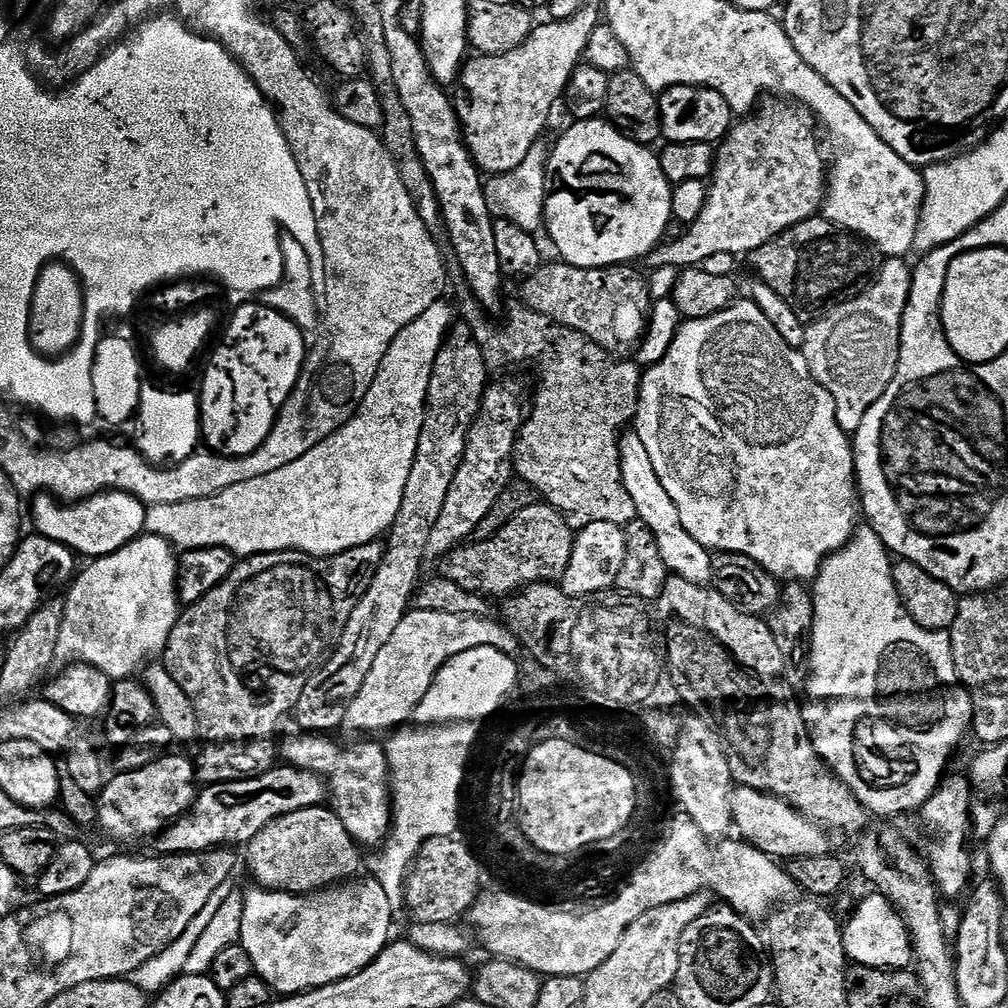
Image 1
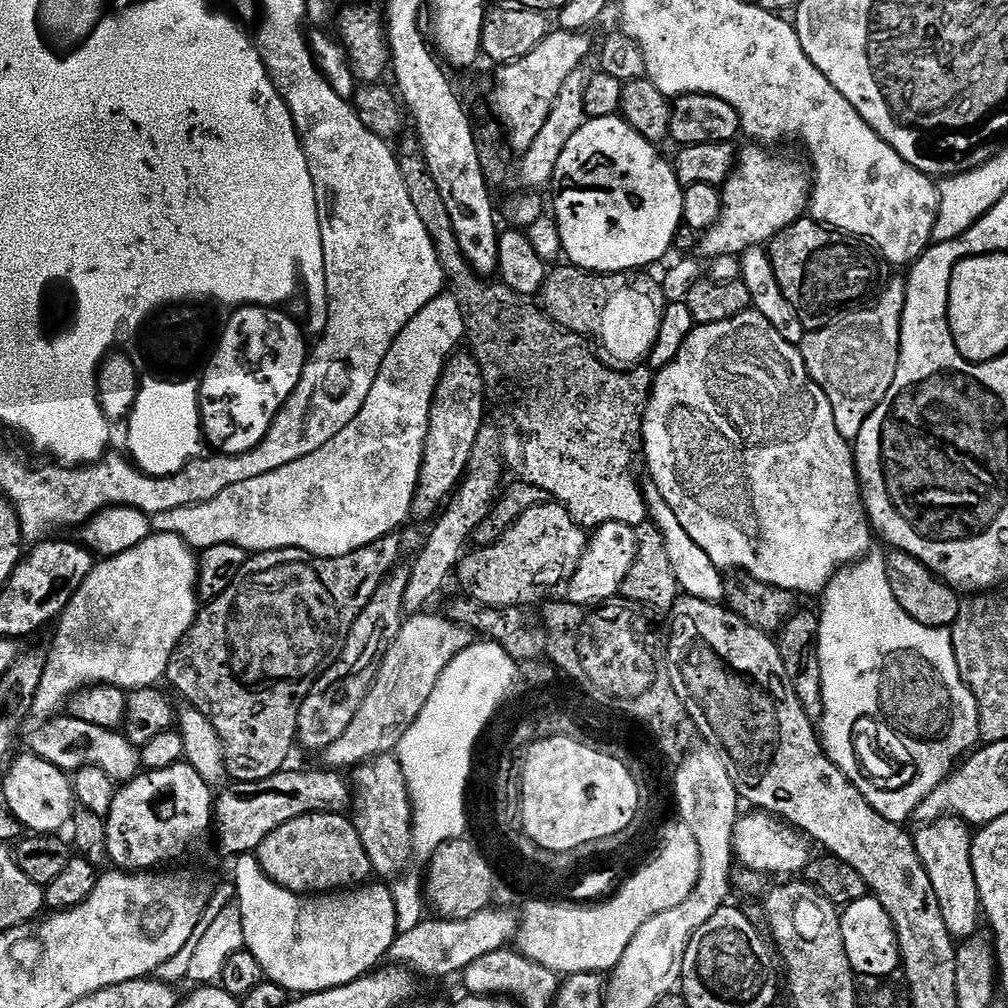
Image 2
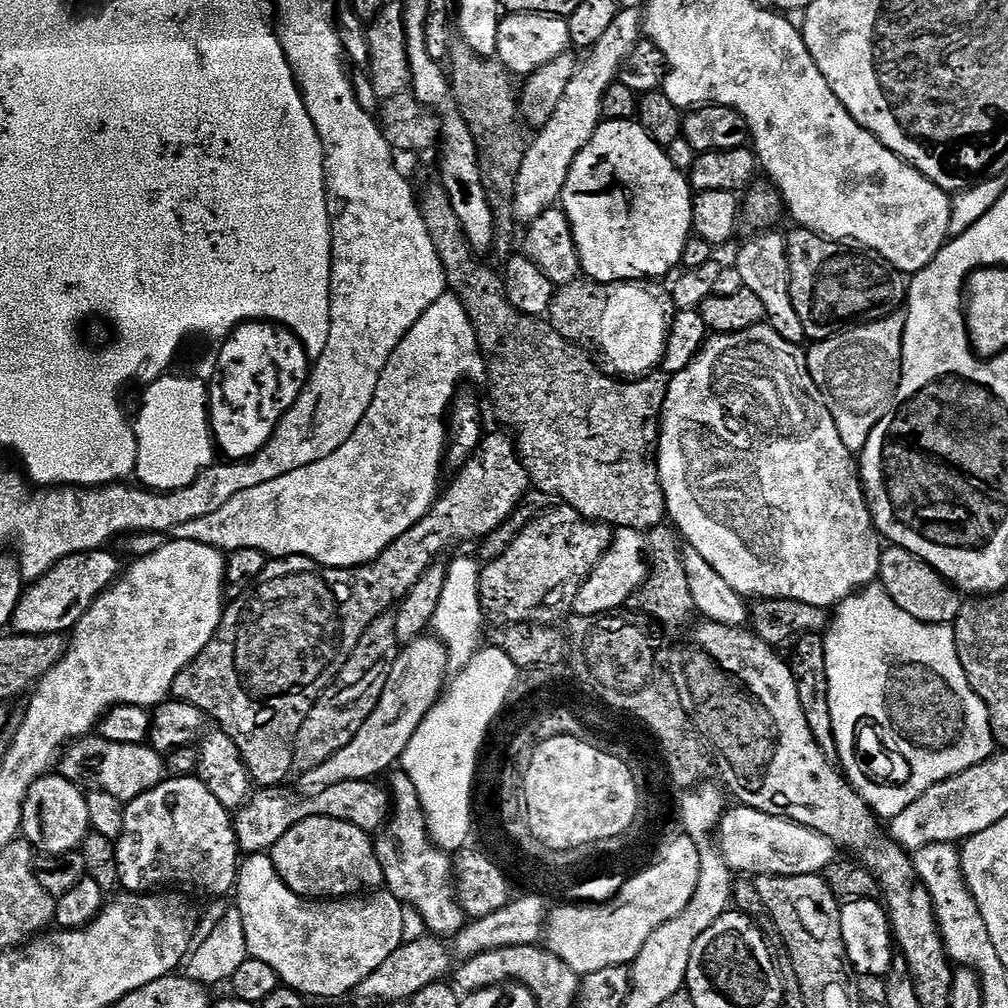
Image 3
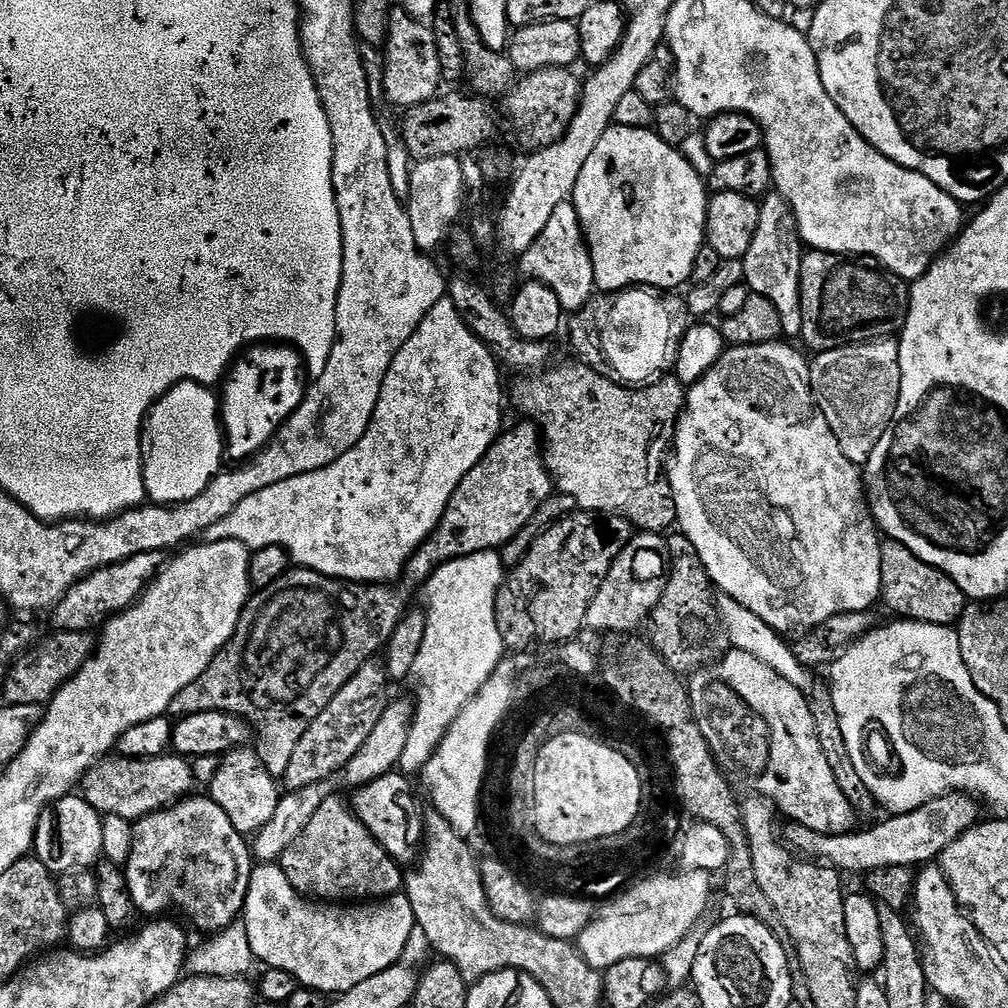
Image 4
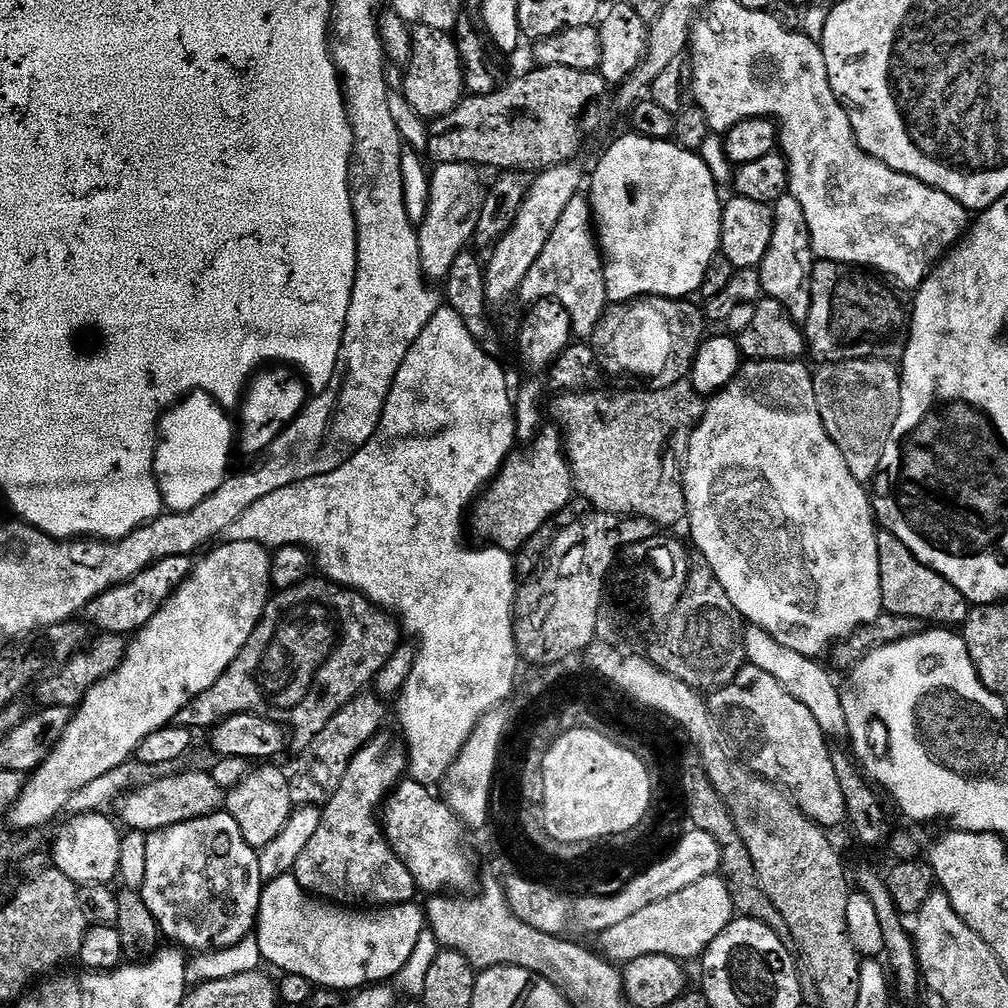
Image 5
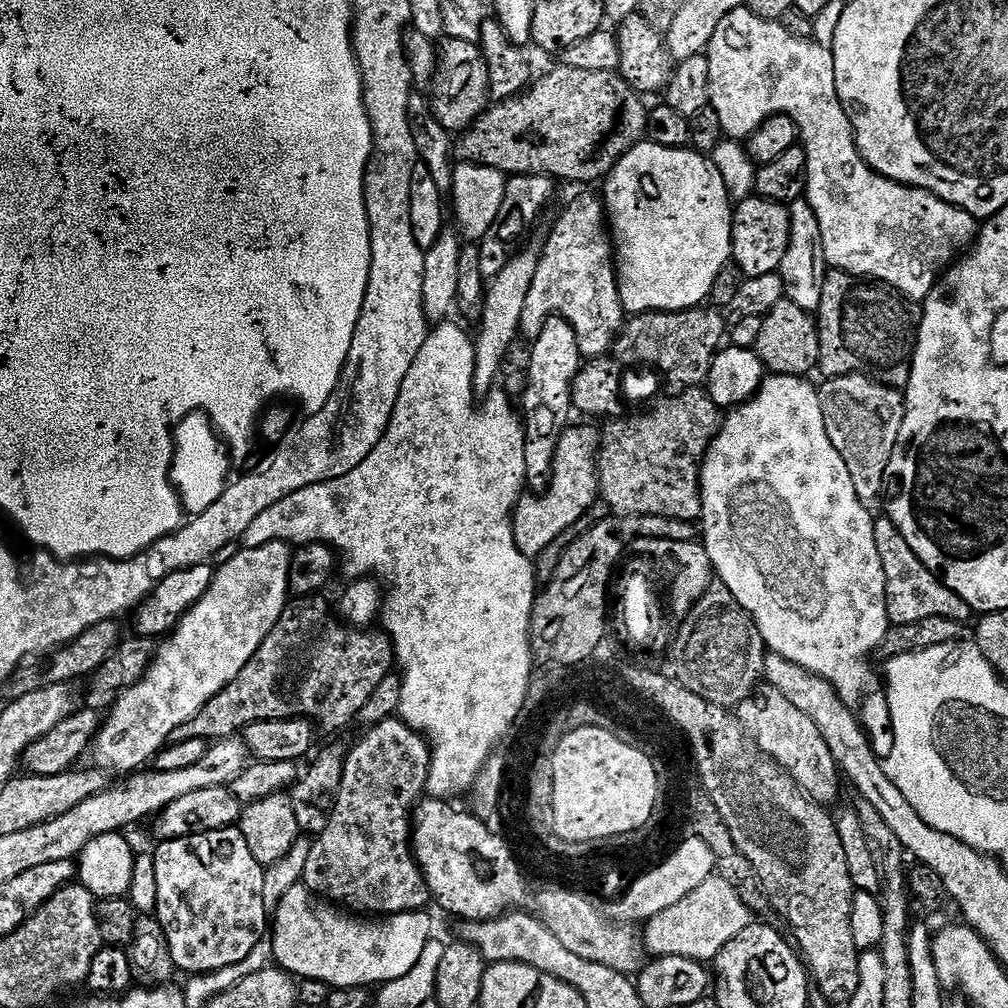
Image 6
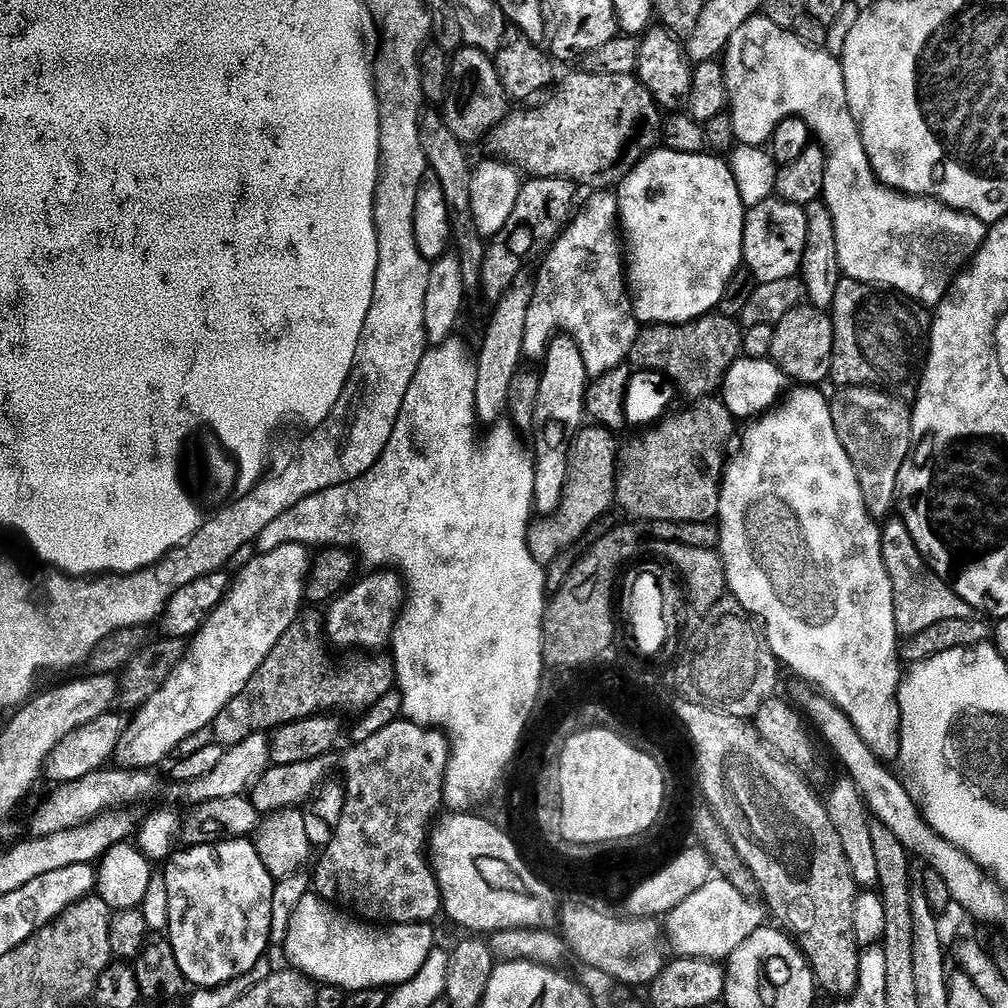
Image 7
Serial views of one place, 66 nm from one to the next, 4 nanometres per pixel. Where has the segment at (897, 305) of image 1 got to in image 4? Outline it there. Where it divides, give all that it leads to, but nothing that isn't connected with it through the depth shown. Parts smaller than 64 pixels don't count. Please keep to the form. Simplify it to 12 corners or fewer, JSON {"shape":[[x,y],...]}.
{"shape":[[895,339],[824,348],[808,366],[830,430],[867,464],[898,406]]}

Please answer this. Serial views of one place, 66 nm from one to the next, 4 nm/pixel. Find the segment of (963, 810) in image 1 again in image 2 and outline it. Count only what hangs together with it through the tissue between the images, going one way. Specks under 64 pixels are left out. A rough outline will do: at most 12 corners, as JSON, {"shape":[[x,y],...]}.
{"shape":[[956,816],[914,839],[946,930],[981,931],[973,829]]}

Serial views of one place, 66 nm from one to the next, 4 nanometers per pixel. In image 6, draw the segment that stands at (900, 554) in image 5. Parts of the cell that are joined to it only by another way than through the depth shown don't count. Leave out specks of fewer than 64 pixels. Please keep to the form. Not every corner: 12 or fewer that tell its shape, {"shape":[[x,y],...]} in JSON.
{"shape":[[876,520],[893,625],[968,622],[972,607]]}

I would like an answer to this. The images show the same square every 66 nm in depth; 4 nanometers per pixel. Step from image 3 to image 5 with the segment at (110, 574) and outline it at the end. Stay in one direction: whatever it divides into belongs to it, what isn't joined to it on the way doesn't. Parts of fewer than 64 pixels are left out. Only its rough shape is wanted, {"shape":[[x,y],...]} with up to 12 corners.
{"shape":[[165,557],[87,605],[101,633],[144,628],[192,572]]}

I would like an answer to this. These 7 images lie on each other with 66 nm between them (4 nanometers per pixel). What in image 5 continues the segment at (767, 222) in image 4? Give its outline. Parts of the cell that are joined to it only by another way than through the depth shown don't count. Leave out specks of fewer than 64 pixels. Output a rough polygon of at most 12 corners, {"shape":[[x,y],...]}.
{"shape":[[791,194],[758,267],[762,290],[796,323],[809,316],[816,261],[802,206]]}

